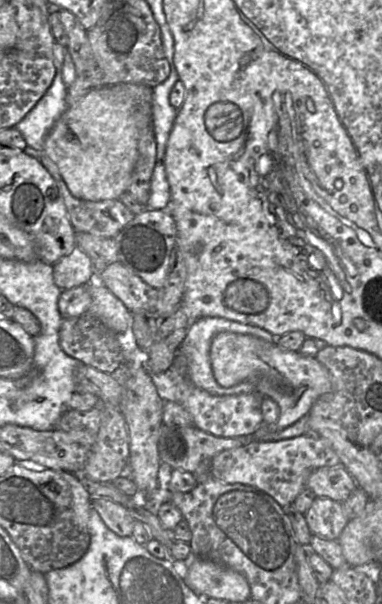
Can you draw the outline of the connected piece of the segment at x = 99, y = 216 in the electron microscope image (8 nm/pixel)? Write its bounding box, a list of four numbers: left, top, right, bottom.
[40,154,135,238]

